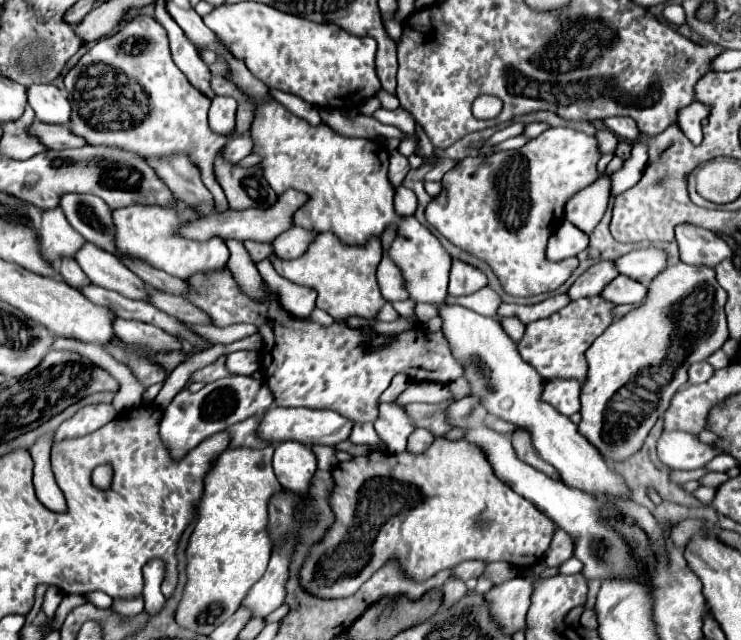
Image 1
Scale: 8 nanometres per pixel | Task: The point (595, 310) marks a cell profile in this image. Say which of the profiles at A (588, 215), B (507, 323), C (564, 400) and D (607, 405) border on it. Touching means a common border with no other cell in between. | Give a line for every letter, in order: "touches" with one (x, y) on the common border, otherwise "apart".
A: apart
B: touches (522, 335)
C: touches (566, 379)
D: touches (588, 349)

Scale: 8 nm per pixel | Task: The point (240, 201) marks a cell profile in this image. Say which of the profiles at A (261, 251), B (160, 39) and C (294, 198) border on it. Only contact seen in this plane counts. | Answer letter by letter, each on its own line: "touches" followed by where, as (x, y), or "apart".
A: apart
B: touches (215, 178)
C: touches (255, 207)

